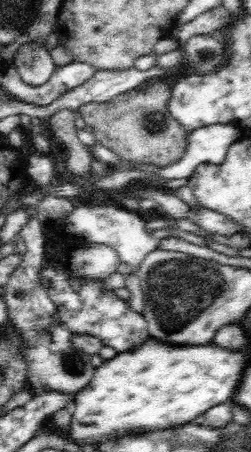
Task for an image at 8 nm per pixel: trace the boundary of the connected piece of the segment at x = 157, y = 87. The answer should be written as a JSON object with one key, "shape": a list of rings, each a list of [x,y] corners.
{"shape":[[[165,80],[153,81],[135,92],[115,98],[113,102],[87,103],[77,111],[85,124],[94,128],[93,134],[101,145],[125,160],[169,166],[178,160],[188,144],[187,132],[167,110],[171,86]]]}

